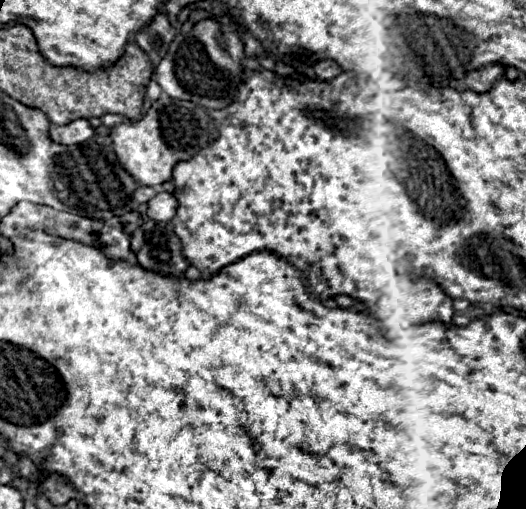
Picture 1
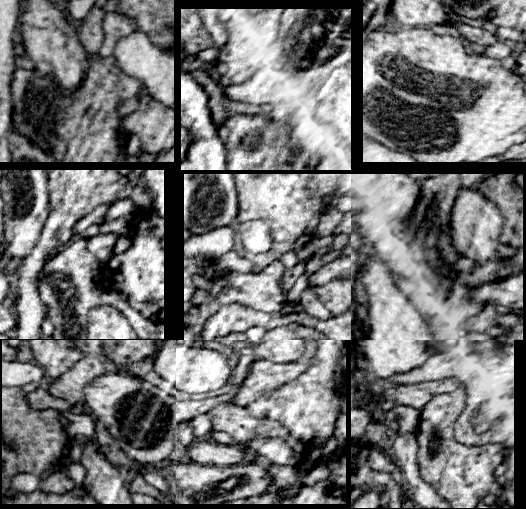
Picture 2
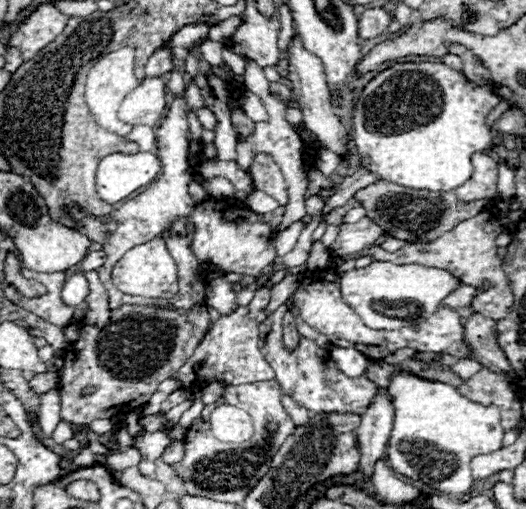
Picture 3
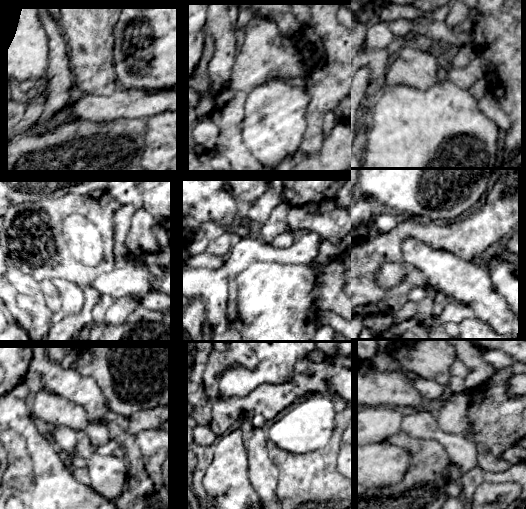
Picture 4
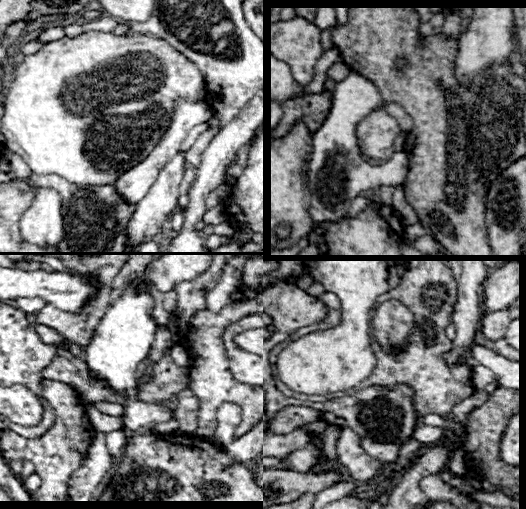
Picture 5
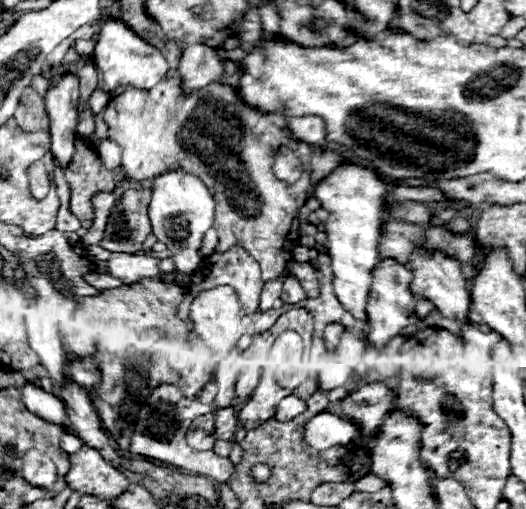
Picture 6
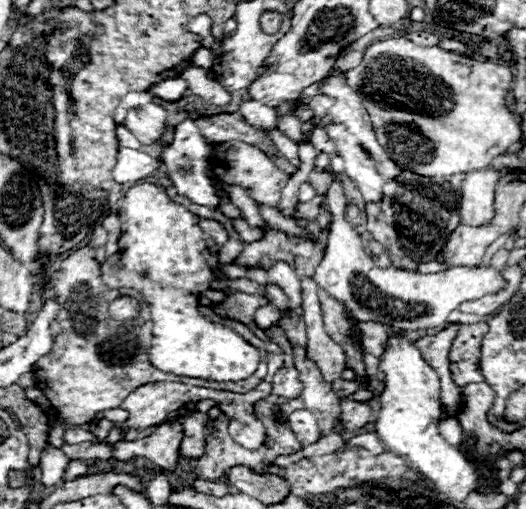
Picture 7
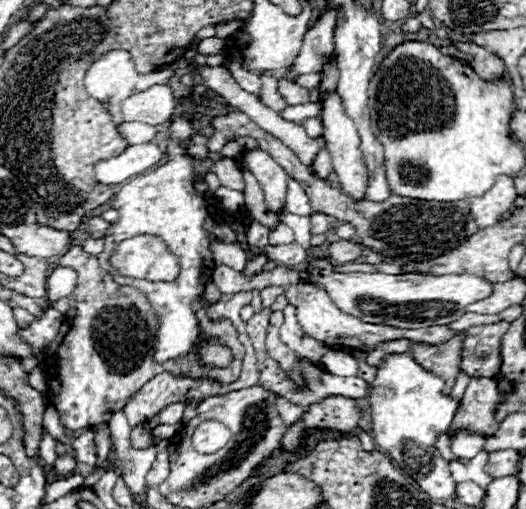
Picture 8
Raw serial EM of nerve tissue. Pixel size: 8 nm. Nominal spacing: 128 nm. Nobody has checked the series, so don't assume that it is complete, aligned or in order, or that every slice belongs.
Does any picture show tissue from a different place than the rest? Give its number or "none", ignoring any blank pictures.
1

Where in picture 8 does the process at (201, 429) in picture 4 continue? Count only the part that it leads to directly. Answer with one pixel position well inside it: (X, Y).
(62, 281)

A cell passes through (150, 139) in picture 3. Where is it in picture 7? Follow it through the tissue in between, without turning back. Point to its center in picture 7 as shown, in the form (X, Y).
(126, 138)

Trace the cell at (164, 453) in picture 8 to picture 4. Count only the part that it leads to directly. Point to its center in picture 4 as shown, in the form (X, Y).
(53, 300)

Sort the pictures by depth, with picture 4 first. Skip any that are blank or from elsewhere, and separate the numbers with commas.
4, 3, 8, 7, 5, 2, 6

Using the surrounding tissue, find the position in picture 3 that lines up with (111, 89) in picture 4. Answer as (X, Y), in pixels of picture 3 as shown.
(380, 475)

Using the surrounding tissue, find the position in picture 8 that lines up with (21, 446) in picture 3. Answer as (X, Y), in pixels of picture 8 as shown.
(21, 451)

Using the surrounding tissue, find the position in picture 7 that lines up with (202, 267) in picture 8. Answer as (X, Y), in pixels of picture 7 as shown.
(201, 273)

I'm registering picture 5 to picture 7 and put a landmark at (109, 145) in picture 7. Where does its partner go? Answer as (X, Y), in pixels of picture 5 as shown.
(415, 155)

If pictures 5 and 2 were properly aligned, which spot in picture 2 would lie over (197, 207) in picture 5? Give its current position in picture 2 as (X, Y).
(341, 221)

